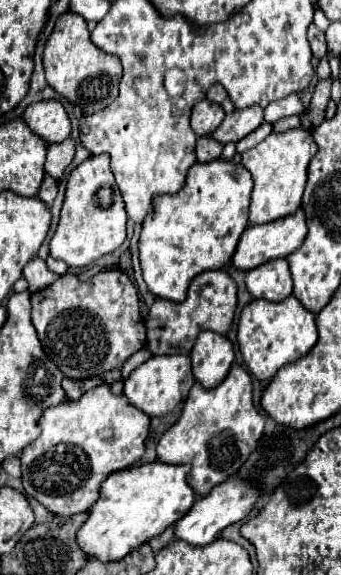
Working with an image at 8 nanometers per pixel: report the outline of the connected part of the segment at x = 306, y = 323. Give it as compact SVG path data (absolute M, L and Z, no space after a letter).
M293 294L281 302L267 302L263 298L251 300L239 316L237 342L243 360L253 372L253 376L261 382L269 382L269 378L273 378L281 366L299 360L315 346L317 342L315 314L307 310Z

